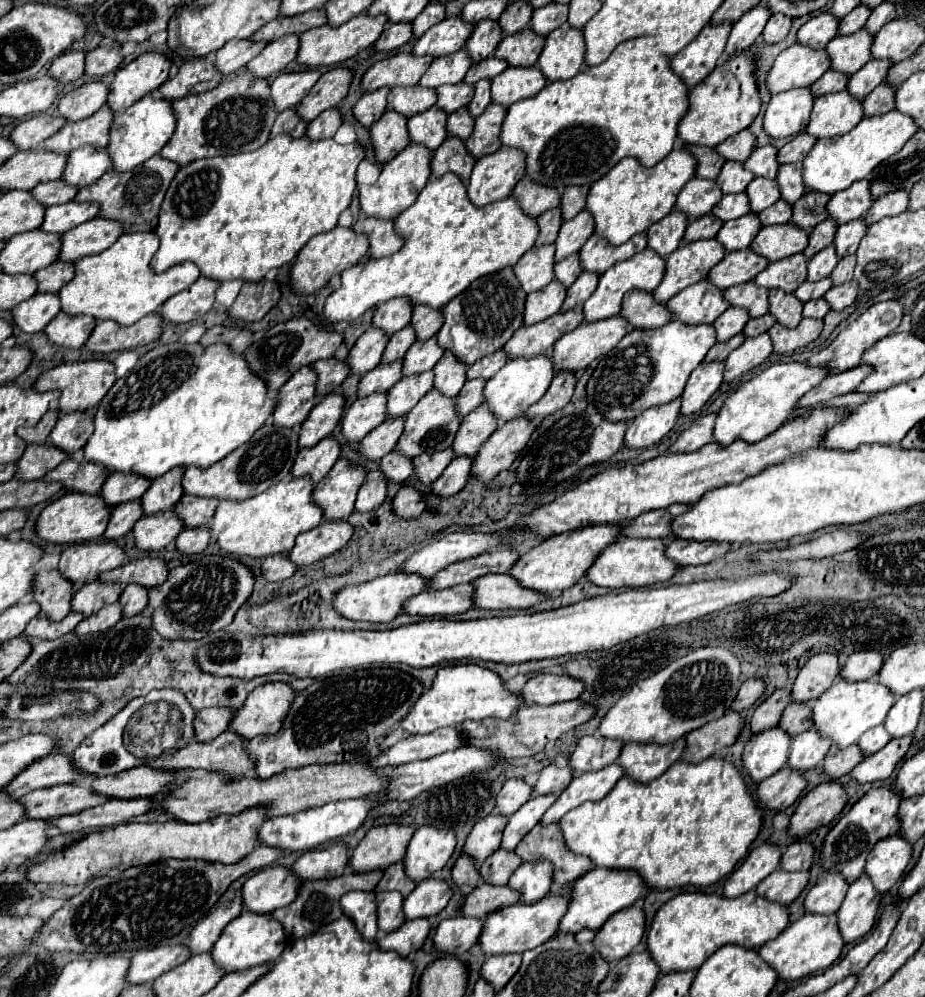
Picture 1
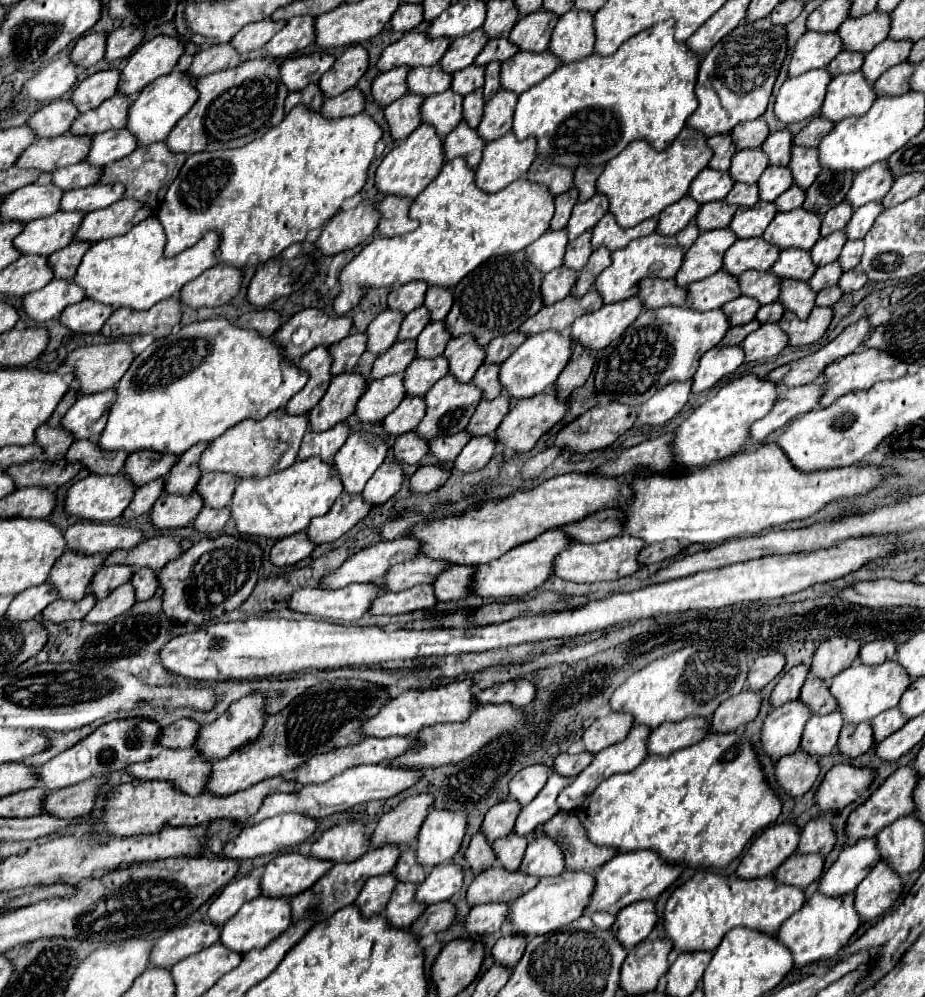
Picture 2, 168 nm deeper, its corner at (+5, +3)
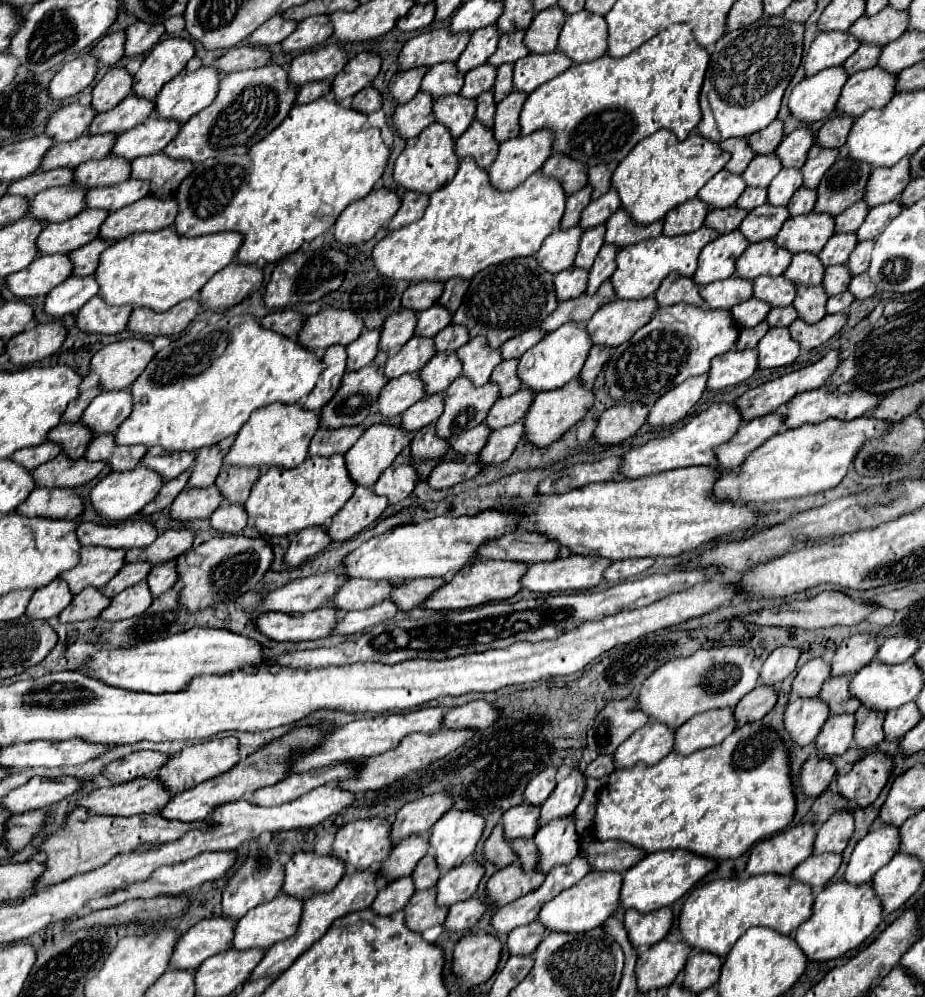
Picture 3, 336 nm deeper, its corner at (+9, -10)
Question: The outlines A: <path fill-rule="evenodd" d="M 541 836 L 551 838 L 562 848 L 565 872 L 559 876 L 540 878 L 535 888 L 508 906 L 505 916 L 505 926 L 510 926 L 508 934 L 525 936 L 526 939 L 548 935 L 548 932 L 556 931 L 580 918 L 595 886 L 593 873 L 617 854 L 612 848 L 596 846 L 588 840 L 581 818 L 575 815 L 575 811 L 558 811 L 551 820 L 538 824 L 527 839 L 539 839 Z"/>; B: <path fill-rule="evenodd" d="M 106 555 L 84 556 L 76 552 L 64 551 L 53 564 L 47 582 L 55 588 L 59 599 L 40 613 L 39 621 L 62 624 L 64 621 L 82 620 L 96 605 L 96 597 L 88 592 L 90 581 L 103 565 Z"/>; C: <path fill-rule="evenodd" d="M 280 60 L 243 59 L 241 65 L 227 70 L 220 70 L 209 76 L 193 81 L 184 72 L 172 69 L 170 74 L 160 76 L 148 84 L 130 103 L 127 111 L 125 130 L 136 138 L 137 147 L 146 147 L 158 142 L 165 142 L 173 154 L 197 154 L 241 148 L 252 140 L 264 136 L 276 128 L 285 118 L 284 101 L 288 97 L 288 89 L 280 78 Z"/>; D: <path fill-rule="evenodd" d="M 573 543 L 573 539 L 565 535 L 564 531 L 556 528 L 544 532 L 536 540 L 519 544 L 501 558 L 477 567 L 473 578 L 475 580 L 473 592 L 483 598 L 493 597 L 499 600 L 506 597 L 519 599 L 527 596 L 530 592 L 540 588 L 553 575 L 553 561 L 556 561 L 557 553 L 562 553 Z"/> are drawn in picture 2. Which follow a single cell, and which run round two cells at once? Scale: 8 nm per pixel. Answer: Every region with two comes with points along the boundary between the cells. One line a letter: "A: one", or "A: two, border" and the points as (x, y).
A: two, border (565, 871), (578, 870), (592, 874)
B: two, border (88, 592), (76, 600), (59, 599)
C: two, border (195, 81), (196, 99), (173, 126), (165, 141)
D: one

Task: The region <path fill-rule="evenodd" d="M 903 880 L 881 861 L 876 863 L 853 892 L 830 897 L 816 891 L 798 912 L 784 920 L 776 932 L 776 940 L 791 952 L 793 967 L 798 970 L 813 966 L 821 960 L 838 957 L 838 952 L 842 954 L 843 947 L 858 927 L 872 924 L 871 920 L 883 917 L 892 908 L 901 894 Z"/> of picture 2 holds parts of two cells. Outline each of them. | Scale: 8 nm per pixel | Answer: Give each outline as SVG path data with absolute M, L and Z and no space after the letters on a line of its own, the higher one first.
M884 862L876 863L876 866L865 876L864 880L856 886L853 890L854 894L854 908L860 919L861 925L868 926L874 918L881 918L889 909L892 908L893 903L899 898L903 888L904 878L898 876L897 872L884 864Z
M816 891L798 912L784 920L775 937L791 952L794 968L807 968L821 960L840 956L838 952L842 954L843 947L861 926L853 902L853 892L830 897Z

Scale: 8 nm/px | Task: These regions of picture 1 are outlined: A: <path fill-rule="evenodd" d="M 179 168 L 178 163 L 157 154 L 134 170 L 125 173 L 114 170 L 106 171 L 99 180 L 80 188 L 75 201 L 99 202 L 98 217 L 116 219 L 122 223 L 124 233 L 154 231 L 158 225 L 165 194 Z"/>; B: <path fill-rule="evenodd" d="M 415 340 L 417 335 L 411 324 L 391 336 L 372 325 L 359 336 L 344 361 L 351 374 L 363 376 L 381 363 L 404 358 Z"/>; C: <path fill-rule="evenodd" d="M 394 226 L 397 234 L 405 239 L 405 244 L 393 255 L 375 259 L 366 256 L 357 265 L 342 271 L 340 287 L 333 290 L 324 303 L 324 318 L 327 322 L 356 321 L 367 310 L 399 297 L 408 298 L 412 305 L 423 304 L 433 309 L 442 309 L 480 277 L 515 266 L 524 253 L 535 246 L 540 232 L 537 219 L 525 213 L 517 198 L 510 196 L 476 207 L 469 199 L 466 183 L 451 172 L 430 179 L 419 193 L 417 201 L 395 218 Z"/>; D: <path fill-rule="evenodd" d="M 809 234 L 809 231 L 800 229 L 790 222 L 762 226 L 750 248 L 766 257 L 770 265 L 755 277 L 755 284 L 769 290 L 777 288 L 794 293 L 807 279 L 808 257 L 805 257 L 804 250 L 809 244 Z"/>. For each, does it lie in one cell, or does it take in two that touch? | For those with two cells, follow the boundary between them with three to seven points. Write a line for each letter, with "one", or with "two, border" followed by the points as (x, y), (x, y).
A: one
B: two, border (390, 336), (382, 353), (381, 362)
C: one
D: two, border (803, 253), (793, 253), (770, 262)

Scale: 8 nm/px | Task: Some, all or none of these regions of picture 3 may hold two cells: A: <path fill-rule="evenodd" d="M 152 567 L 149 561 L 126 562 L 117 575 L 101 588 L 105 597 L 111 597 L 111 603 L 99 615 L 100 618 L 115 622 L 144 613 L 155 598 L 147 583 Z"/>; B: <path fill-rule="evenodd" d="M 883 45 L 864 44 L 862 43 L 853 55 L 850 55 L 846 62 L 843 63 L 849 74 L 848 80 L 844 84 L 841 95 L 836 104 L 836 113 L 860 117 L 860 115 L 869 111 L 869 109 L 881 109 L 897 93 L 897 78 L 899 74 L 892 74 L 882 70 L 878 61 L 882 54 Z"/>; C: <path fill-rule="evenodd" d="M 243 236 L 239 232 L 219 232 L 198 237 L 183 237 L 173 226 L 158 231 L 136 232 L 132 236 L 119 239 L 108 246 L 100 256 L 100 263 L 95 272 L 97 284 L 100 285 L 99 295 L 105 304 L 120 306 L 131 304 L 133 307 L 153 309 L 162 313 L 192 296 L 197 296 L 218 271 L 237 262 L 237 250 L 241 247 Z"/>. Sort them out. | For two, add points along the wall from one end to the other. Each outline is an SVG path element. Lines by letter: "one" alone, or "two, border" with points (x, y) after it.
A: two, border (146, 580), (139, 580), (111, 598)
B: two, border (876, 65), (862, 68), (849, 75)
C: one

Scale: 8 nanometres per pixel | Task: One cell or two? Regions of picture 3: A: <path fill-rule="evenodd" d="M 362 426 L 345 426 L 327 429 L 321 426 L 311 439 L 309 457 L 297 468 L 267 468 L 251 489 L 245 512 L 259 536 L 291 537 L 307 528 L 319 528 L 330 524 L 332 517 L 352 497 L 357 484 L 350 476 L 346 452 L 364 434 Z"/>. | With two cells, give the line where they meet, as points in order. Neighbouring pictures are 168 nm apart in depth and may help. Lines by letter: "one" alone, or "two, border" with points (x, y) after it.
A: two, border (344, 454), (334, 452), (327, 456), (309, 456)

